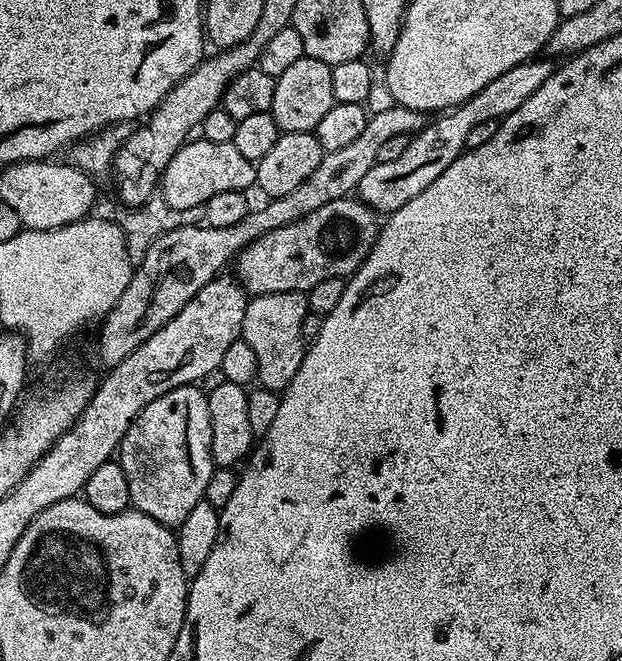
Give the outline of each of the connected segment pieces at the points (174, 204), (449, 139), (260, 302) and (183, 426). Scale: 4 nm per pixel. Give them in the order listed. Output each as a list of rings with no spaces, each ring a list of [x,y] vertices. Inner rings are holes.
[[[203,138],[189,139],[170,158],[158,185],[164,203],[174,210],[199,209],[214,194],[244,192],[256,182],[256,164],[247,160],[232,142],[210,142]]]
[[[540,59],[523,60],[518,66],[506,70],[506,74],[494,78],[494,82],[486,82],[486,86],[482,86],[482,90],[478,90],[478,94],[474,94],[466,103],[459,104],[447,114],[437,115],[421,132],[409,139],[400,157],[370,166],[370,170],[362,174],[362,182],[358,182],[355,195],[377,214],[391,214],[406,206],[410,198],[422,194],[422,190],[426,190],[426,186],[430,186],[430,182],[434,182],[434,178],[438,178],[438,174],[442,174],[450,162],[465,152],[468,148],[466,137],[478,125],[487,120],[499,122],[514,114],[514,110],[518,110],[518,106],[522,106],[522,102],[526,102],[526,98],[530,98],[530,94],[534,94],[542,82],[546,82],[546,78],[550,78],[554,70],[553,61]]]
[[[283,292],[282,294],[262,294],[249,299],[246,314],[242,318],[242,339],[248,343],[250,350],[258,357],[258,374],[256,375],[259,387],[268,388],[272,392],[283,392],[286,386],[298,374],[298,366],[302,366],[306,351],[306,341],[302,334],[302,318],[306,318],[308,297],[302,292]]]
[[[183,384],[166,394],[162,394],[158,398],[154,398],[154,402],[147,404],[133,418],[130,430],[126,430],[126,434],[120,443],[118,459],[122,470],[126,470],[126,486],[130,486],[131,507],[142,514],[150,514],[150,518],[167,524],[173,530],[179,528],[182,522],[186,522],[186,514],[190,514],[190,510],[194,510],[194,506],[198,506],[198,502],[204,498],[206,482],[210,482],[210,474],[214,467],[212,463],[212,423],[210,422],[210,410],[208,409],[208,398],[205,389],[203,387],[200,389],[200,386],[196,384]]]

